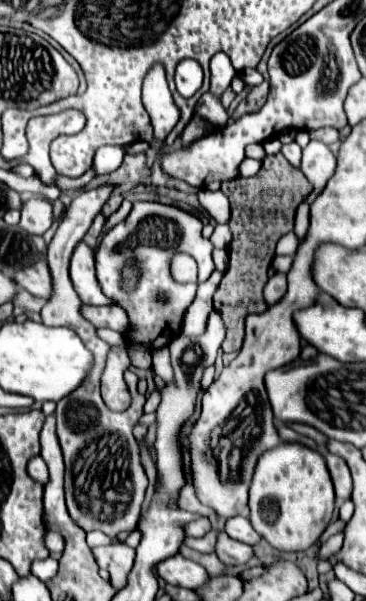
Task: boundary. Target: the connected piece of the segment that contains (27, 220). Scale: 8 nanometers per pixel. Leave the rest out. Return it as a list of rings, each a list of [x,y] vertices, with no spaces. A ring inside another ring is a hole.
[[[42,197],[28,199],[26,203],[22,203],[20,213],[22,213],[22,217],[20,217],[18,225],[26,233],[42,235],[52,225],[52,205],[48,199],[42,199]]]

